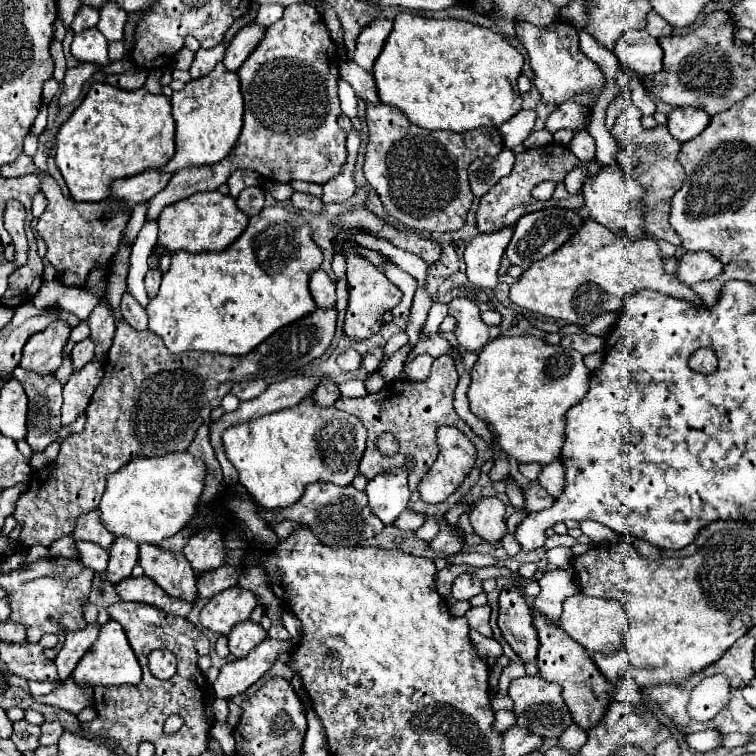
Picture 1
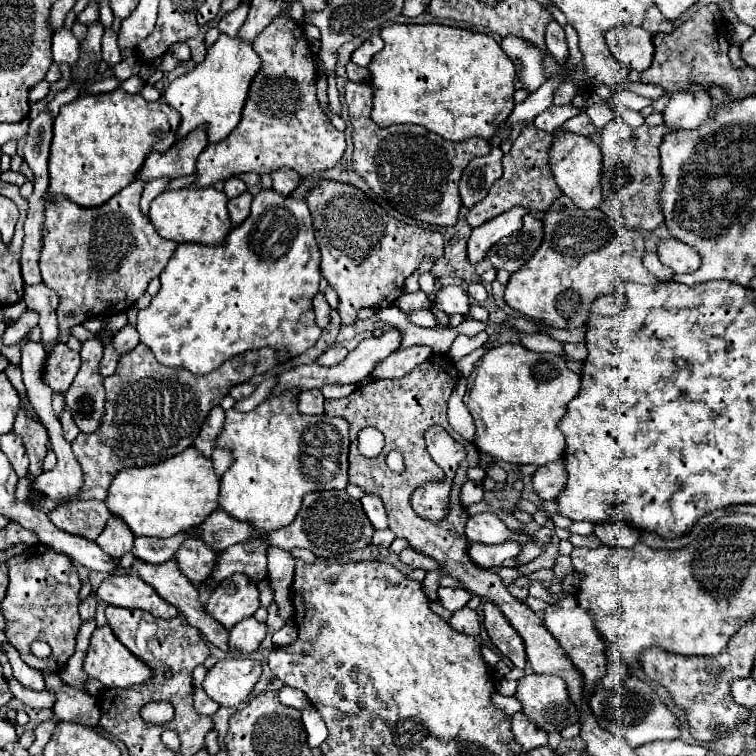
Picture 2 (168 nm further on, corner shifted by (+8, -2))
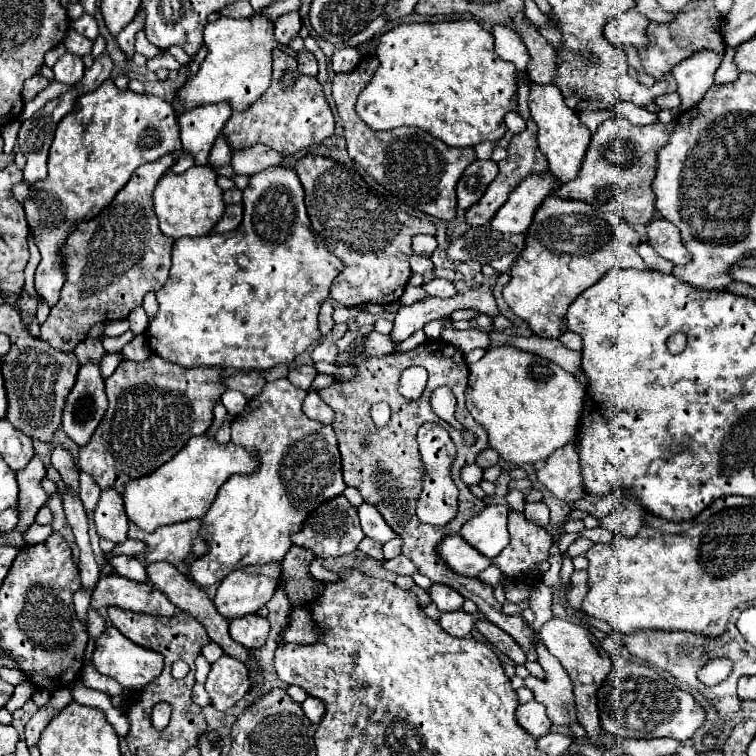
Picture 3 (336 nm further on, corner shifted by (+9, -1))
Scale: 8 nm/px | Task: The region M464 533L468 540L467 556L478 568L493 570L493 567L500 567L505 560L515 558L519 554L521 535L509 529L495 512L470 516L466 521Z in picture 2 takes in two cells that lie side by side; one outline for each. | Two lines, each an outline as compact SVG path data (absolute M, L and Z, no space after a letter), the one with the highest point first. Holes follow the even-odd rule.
M495 512L470 516L465 524L468 542L477 542L487 546L499 546L510 541L521 541L521 535L513 532Z
M510 541L499 546L487 546L477 542L468 542L467 556L478 568L493 570L500 567L507 559L515 558L519 554L520 541Z

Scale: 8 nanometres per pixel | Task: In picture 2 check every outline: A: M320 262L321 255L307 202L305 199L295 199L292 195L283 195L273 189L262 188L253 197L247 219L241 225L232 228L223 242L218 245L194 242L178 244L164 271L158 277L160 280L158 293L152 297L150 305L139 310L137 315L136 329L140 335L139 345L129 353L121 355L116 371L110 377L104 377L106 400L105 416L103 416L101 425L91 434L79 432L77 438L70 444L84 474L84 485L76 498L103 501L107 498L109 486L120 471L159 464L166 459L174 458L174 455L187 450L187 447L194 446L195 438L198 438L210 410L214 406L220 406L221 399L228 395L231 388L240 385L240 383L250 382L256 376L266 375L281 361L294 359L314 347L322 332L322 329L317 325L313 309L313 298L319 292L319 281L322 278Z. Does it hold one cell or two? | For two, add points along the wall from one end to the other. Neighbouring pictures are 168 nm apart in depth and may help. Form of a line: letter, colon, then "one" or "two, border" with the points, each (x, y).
A: two, border (140, 343), (162, 364), (200, 374), (213, 370), (241, 352), (267, 346), (281, 360)

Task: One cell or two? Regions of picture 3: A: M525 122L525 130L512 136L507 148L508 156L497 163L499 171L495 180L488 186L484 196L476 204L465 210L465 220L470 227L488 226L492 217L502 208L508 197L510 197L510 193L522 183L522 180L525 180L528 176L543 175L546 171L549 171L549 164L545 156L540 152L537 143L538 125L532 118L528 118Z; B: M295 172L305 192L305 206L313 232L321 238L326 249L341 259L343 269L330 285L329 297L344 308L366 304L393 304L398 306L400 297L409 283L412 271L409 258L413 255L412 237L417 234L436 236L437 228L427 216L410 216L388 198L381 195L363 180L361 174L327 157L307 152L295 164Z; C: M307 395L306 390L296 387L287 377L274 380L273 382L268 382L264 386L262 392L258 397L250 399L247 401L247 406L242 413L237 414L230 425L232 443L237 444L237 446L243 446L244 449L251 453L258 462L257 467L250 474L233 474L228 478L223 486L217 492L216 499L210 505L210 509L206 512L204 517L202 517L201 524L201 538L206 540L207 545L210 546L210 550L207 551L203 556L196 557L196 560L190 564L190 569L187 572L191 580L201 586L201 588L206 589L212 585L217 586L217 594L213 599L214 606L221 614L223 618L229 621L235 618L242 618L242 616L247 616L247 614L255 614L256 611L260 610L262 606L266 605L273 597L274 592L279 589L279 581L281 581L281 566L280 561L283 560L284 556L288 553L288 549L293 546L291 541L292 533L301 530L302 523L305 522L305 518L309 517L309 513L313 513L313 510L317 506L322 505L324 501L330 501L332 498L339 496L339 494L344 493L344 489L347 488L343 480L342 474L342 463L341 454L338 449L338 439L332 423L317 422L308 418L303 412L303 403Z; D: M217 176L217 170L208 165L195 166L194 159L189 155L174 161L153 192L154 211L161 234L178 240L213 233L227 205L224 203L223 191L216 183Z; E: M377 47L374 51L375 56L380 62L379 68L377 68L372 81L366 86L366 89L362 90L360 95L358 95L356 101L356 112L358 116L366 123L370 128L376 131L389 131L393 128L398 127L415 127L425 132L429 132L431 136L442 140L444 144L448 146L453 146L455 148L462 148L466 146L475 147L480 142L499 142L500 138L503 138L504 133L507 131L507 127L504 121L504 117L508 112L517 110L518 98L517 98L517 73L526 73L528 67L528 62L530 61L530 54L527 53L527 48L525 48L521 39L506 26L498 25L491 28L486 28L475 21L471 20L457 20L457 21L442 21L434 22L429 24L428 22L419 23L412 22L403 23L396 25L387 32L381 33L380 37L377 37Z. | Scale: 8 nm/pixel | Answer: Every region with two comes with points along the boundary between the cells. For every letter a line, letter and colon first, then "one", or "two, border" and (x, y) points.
A: one
B: one
C: two, border (278, 563), (271, 562), (262, 565), (245, 564), (230, 571), (218, 585)
D: two, border (194, 165), (181, 173), (165, 175)
E: two, border (490, 28), (489, 30), (494, 40), (494, 51), (502, 59), (509, 61), (517, 72)

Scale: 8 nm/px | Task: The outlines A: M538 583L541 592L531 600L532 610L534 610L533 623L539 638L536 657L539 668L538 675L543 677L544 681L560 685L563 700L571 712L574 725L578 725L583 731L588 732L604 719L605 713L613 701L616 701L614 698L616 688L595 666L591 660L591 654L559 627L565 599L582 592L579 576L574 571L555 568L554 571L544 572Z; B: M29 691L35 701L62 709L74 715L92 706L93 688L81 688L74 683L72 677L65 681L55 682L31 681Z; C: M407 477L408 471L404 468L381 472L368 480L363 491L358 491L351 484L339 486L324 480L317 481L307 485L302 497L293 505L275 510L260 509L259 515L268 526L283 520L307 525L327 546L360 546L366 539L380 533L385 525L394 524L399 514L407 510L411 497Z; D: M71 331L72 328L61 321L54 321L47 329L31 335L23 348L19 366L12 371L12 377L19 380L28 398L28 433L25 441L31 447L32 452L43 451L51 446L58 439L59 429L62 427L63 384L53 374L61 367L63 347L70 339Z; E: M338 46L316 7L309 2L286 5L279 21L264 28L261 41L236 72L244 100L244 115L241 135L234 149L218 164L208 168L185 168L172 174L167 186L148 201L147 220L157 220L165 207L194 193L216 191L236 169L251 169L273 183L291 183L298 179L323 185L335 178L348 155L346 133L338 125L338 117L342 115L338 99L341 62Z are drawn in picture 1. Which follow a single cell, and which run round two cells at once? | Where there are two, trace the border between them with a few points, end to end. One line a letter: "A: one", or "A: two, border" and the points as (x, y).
A: two, border (534, 612), (537, 612), (548, 623), (558, 626)
B: two, border (62, 682), (50, 692), (34, 696)
C: two, border (364, 490), (368, 507), (385, 524)
D: two, border (19, 366), (40, 376), (52, 375)
E: one

